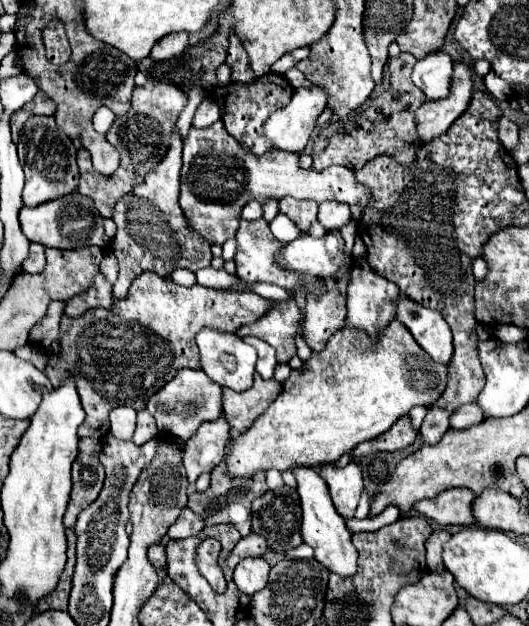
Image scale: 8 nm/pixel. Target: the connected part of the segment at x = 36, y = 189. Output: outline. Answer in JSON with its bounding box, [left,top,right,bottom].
[18,116,78,208]

